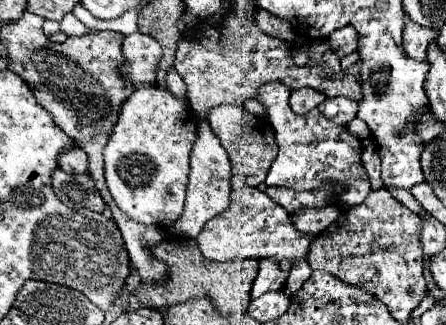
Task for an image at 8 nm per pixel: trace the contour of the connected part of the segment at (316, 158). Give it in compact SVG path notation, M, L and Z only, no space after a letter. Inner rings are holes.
M267 81L261 85L255 99L267 109L279 147L279 155L267 173L267 185L283 185L295 191L309 191L319 189L319 185L327 181L343 181L344 190L337 195L333 204L354 207L365 201L371 185L361 161L361 141L353 137L347 127L341 127L323 117L319 109L313 109L307 115L295 115L289 107L289 91L281 81Z

